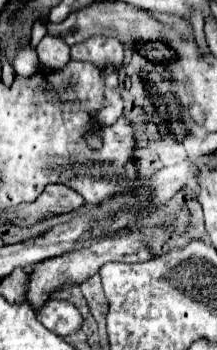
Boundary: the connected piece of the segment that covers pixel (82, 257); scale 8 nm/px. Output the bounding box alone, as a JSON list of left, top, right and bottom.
[25,232,151,310]

